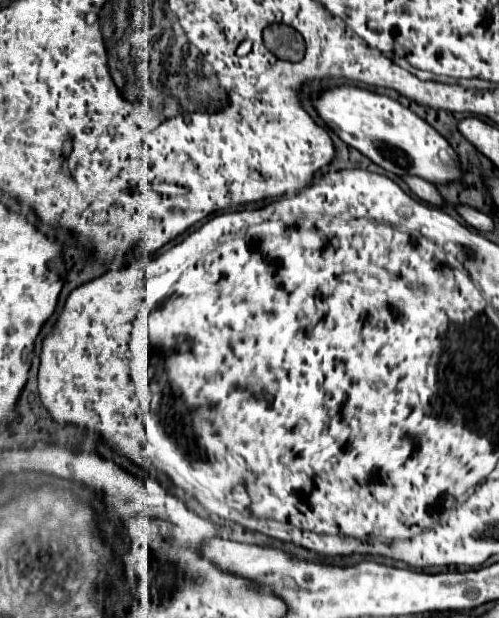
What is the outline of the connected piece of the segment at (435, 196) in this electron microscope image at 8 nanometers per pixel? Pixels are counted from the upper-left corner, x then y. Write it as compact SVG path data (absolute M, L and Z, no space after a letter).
M407 175L407 177L403 177L403 181L409 185L409 189L411 189L419 199L423 199L423 201L427 201L427 203L431 203L431 205L435 205L435 207L437 207L437 205L439 205L439 207L443 207L443 205L445 205L445 201L443 201L441 193L437 191L437 187L435 187L435 185L431 185L431 183L427 183L425 179Z

